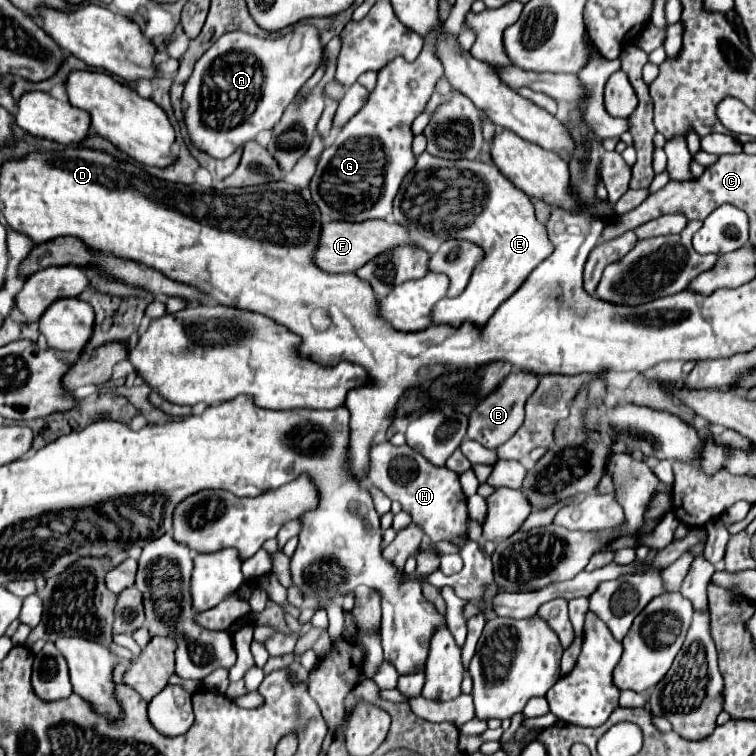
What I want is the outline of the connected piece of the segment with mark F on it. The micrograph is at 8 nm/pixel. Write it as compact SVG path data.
M369 219L361 223L351 223L351 221L329 221L323 223L321 235L319 235L319 245L315 249L315 265L323 269L325 273L353 273L379 253L385 253L397 245L411 243L407 231L397 225L389 223L383 219Z

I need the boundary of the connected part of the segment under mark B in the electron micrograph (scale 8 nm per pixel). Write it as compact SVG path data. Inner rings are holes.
M509 373L505 377L505 381L499 383L499 387L489 393L475 409L475 413L471 413L469 419L469 429L467 429L467 439L479 441L483 447L487 449L497 449L499 445L503 445L523 423L523 407L527 397L537 389L541 377L535 377L535 373Z

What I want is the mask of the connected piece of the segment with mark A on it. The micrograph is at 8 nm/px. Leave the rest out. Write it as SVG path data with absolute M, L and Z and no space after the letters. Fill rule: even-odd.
M297 25L283 37L255 37L241 31L231 31L219 37L205 55L195 63L193 75L185 85L185 123L191 141L205 153L217 159L229 157L237 147L255 139L257 133L273 129L281 119L285 107L295 99L307 79L319 69L323 57L321 35L313 25Z

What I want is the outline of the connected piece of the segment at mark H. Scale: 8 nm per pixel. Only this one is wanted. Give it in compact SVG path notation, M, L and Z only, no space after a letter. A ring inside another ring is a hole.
M385 441L371 449L371 469L367 477L371 485L381 489L391 501L399 501L433 543L447 541L457 547L463 545L463 539L469 535L469 509L455 471L431 465L407 445L393 447Z

